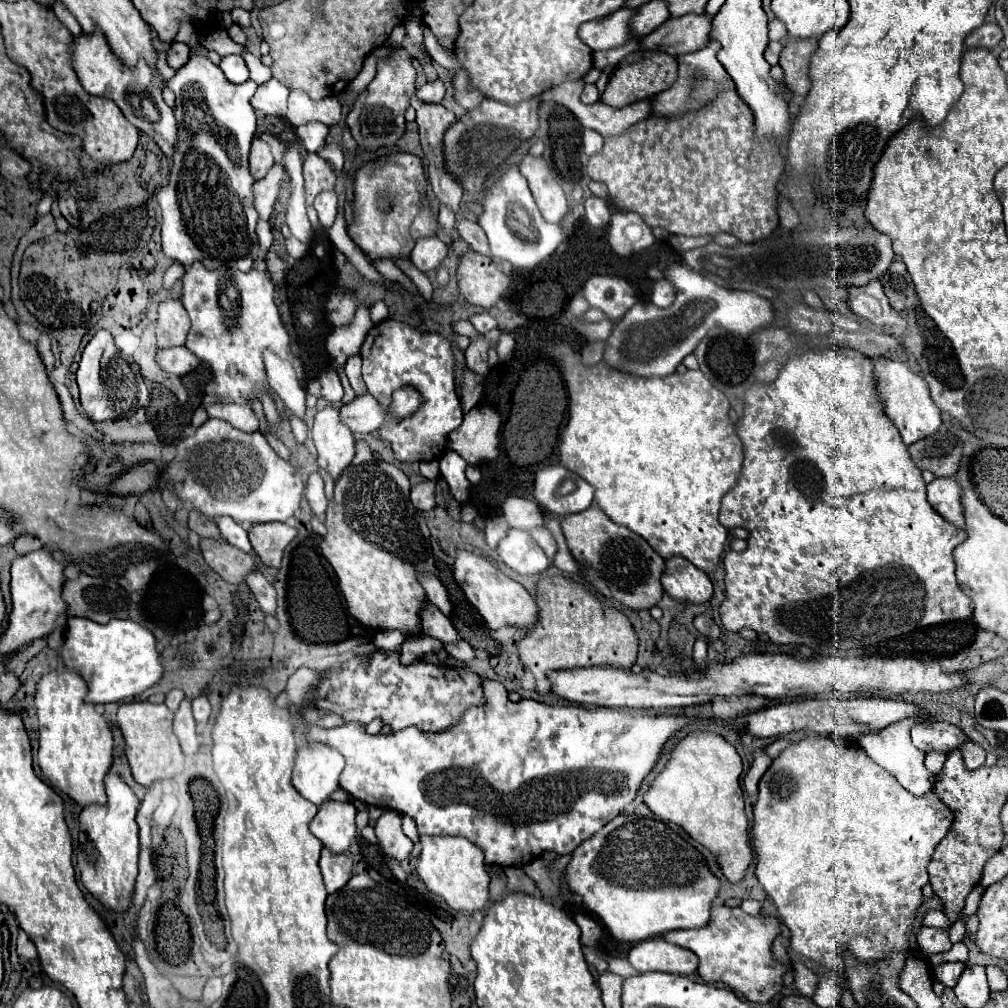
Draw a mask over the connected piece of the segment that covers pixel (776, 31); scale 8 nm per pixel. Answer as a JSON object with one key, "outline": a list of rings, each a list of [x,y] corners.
{"outline":[[[772,19],[772,21],[768,23],[768,27],[770,27],[770,33],[768,33],[770,41],[782,41],[782,39],[786,37],[786,27],[784,27],[784,23],[780,23],[778,19]]]}

